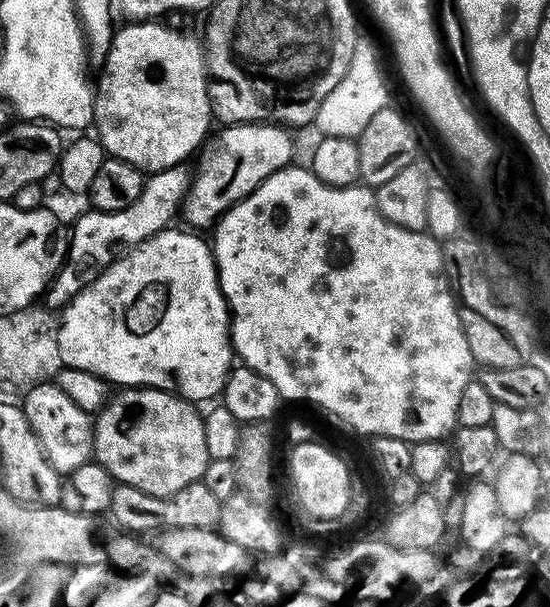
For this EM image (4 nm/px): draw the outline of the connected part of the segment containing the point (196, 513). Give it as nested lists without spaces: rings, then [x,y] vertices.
[[[204,481],[189,483],[189,487],[181,487],[168,497],[149,495],[137,487],[116,484],[111,500],[109,517],[116,521],[114,524],[120,530],[136,535],[154,534],[160,529],[172,529],[173,527],[205,527],[213,529],[218,526],[221,515],[222,500],[209,491]]]

